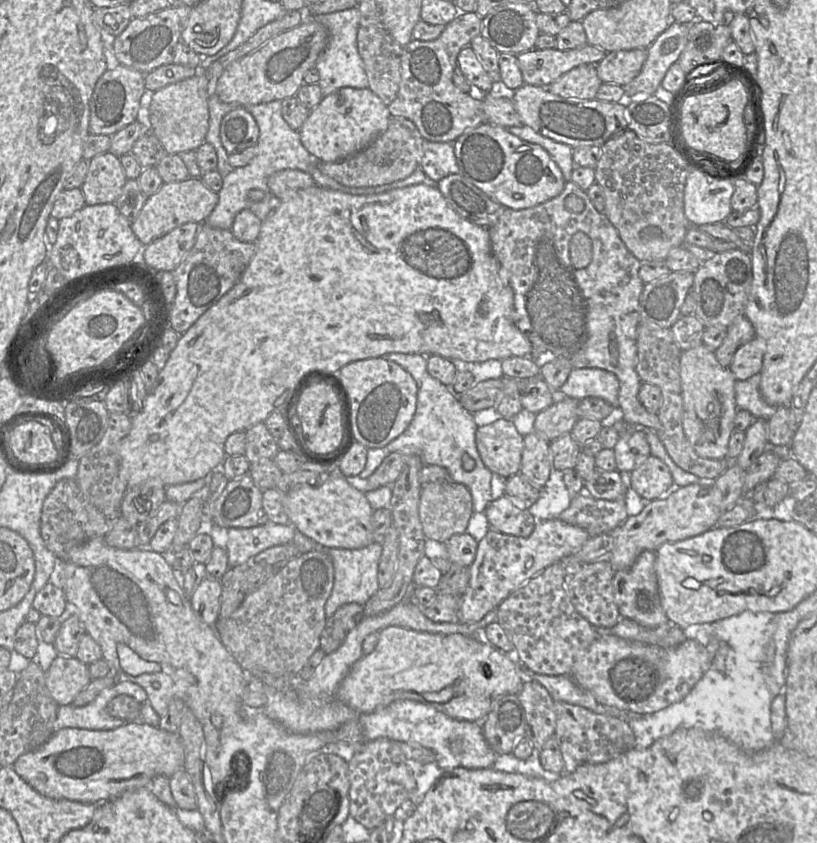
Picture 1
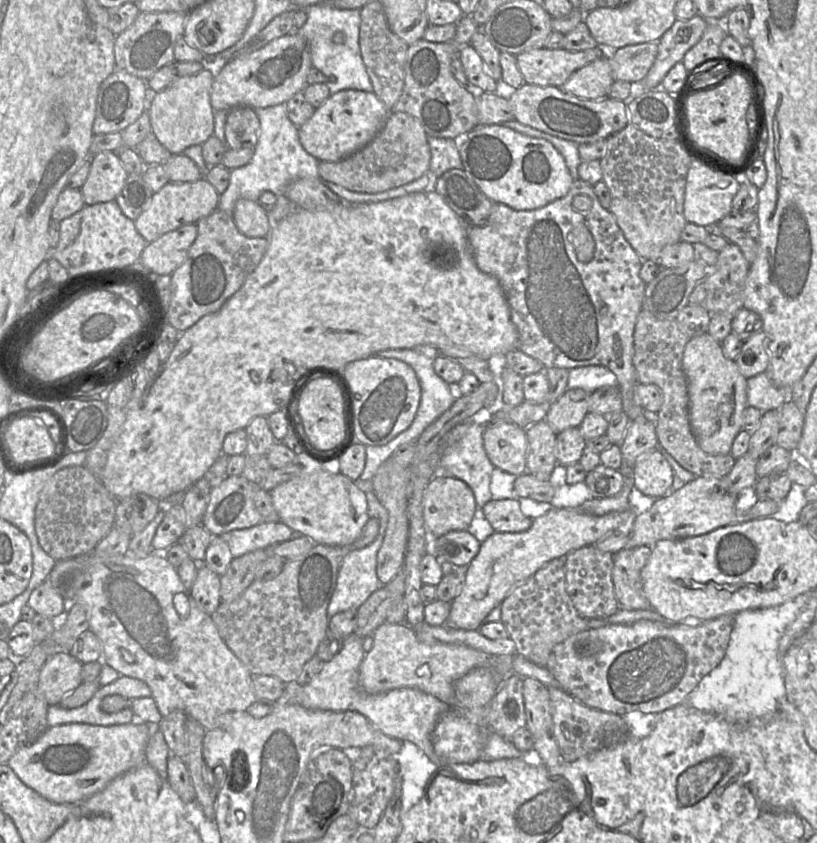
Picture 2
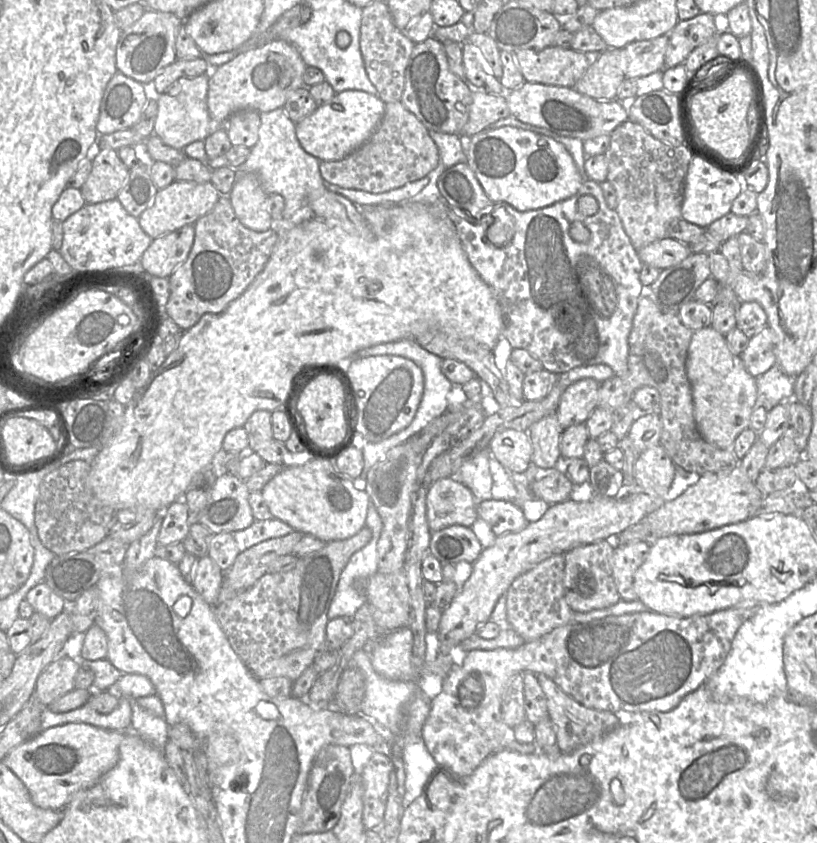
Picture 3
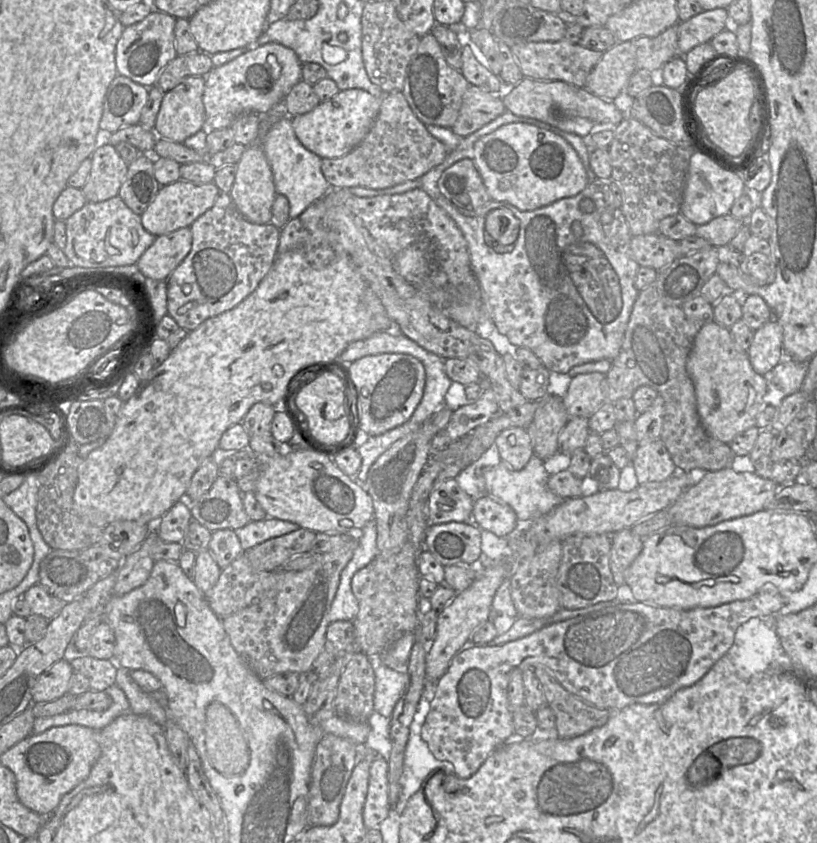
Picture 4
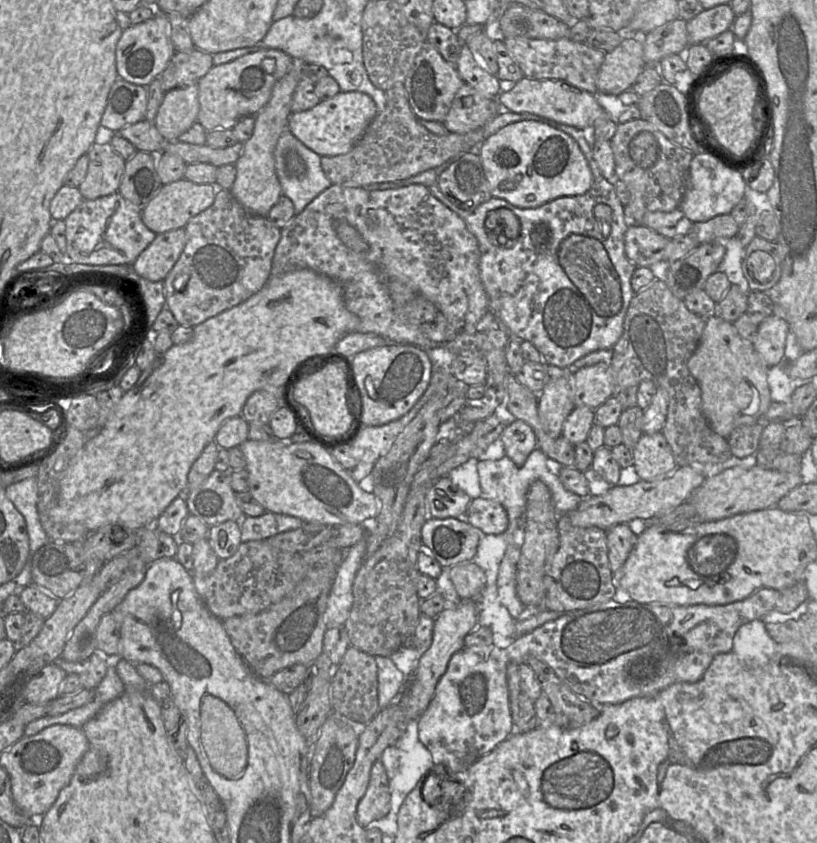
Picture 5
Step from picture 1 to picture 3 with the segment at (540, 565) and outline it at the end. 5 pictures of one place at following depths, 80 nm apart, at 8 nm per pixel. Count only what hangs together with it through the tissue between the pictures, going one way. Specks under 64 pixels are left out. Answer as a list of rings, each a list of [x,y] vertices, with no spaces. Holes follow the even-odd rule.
[[[633,491],[623,497],[594,496],[587,502],[568,499],[550,505],[538,521],[529,523],[521,531],[498,536],[494,544],[483,549],[472,564],[470,577],[466,581],[463,576],[459,577],[460,589],[450,605],[442,611],[437,631],[440,653],[456,654],[459,645],[490,620],[499,598],[507,593],[520,575],[555,554],[565,554],[577,546],[616,538],[665,502],[663,497],[644,491]]]

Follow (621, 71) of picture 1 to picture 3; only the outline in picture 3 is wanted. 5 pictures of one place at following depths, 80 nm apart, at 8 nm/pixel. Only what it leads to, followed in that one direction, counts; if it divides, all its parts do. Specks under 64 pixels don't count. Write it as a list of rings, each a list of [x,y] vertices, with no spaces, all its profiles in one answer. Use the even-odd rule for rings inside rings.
[[[668,35],[650,40],[631,42],[624,49],[628,55],[625,77],[638,79],[657,71],[664,71],[665,55],[668,48]]]

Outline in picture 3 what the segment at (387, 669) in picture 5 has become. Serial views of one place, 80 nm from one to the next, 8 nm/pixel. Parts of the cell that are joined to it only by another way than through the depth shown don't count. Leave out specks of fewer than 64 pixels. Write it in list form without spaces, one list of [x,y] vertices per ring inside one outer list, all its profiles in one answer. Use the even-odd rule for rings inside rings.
[[[357,651],[350,662],[363,673],[366,690],[359,713],[364,717],[372,717],[387,728],[395,738],[408,734],[422,735],[422,728],[431,709],[430,698],[421,690],[417,681],[395,681],[386,679],[375,672],[370,654]]]

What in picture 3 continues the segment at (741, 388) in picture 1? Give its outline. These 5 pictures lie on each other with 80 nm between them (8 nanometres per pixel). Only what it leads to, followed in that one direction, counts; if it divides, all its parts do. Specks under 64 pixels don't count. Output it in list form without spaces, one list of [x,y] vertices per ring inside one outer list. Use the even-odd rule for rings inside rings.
[[[777,364],[756,377],[758,405],[769,411],[777,404],[793,399],[796,378],[785,374]]]

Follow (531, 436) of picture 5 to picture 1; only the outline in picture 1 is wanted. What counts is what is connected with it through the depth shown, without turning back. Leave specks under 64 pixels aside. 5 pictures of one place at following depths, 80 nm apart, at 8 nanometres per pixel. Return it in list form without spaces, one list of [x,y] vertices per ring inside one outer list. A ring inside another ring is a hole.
[[[498,420],[477,428],[476,446],[485,466],[509,478],[520,472],[524,437],[512,420]]]

